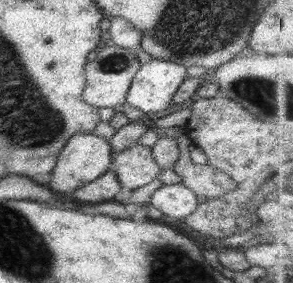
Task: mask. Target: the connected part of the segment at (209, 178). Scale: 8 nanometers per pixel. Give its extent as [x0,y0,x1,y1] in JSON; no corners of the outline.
[173,132,235,199]

